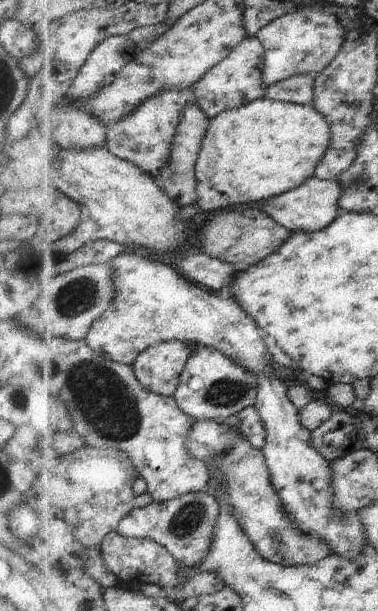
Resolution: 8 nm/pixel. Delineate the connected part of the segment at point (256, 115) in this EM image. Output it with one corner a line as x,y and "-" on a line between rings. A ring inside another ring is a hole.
263,96
220,112
209,121
196,164
197,203
203,211
216,213
217,209
231,209
233,205
257,203
303,185
315,176
315,169
331,143
331,127
312,105
289,104

